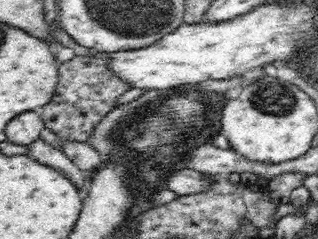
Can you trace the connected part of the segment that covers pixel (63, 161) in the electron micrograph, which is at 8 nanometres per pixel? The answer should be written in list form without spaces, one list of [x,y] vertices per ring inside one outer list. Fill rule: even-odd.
[[[41,138],[30,144],[30,157],[34,157],[38,163],[44,163],[56,171],[62,171],[78,189],[86,183],[85,174],[64,152],[54,149]]]

